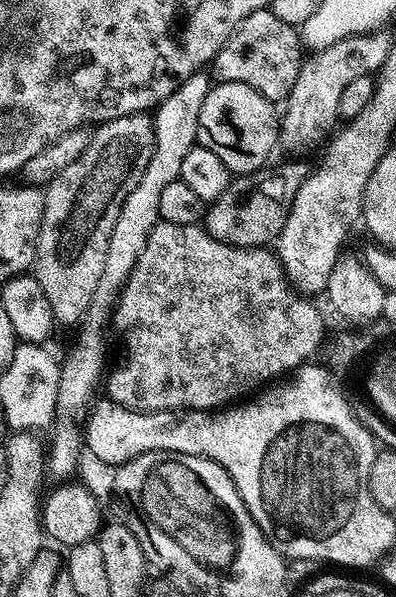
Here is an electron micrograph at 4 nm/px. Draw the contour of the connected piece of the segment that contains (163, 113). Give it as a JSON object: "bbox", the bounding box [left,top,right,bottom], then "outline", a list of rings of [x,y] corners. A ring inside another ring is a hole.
{"bbox":[49,73,212,480],"outline":[[[206,73],[189,76],[179,85],[177,92],[173,92],[173,96],[159,103],[153,111],[155,147],[149,160],[149,168],[145,168],[145,176],[137,180],[137,188],[129,192],[117,216],[117,224],[113,224],[113,236],[109,236],[109,252],[105,252],[105,268],[101,272],[101,280],[97,280],[97,292],[93,292],[93,300],[78,327],[79,335],[76,336],[67,359],[63,358],[61,362],[60,388],[57,391],[53,426],[55,435],[51,442],[49,438],[49,474],[50,477],[61,478],[57,480],[70,479],[67,477],[78,468],[79,457],[85,454],[85,434],[80,423],[88,417],[97,398],[95,389],[98,386],[100,389],[105,378],[103,329],[109,326],[113,307],[145,248],[149,232],[153,232],[153,228],[160,221],[161,191],[168,184],[180,181],[181,164],[187,153],[197,144],[197,120],[201,116],[201,104],[205,104],[205,96],[212,85],[212,79]],[[75,422],[79,422],[79,426]]]}

